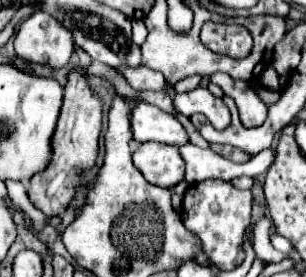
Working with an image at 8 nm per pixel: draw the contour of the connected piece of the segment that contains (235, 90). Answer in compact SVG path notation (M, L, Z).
M216 72L214 76L210 76L210 80L218 84L226 96L234 98L244 126L260 126L266 120L266 104L256 96L254 90L250 90L248 82L232 80L224 72Z

